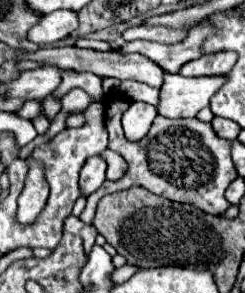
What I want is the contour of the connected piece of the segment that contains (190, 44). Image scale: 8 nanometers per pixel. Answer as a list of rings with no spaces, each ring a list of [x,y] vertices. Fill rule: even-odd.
[[[204,22],[194,26],[188,36],[174,44],[174,46],[164,46],[158,42],[146,42],[146,40],[132,40],[132,42],[124,42],[124,46],[120,50],[112,50],[118,54],[130,54],[130,52],[140,52],[144,56],[148,56],[150,60],[154,60],[158,66],[162,66],[166,72],[176,74],[180,70],[182,64],[202,56],[202,44],[204,40],[208,40],[210,34],[214,34],[216,24]]]

